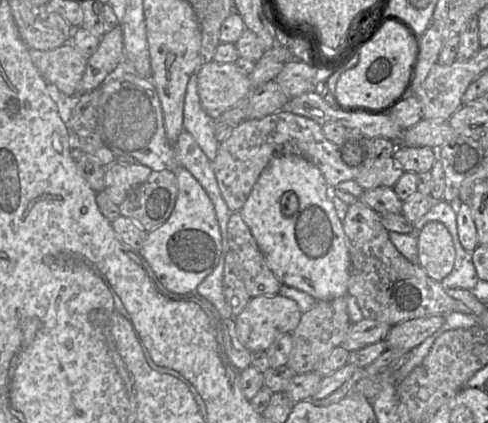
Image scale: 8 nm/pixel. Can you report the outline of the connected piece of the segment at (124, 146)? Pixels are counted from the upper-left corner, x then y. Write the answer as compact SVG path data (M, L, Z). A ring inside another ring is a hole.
M125 68L115 77L109 77L99 87L95 133L114 156L130 156L137 163L149 167L152 171L164 169L175 171L178 167L183 167L196 178L206 191L214 206L219 224L222 252L215 269L204 278L195 291L213 307L219 321L231 318L232 312L223 294L223 270L225 254L230 250L227 224L232 212L220 193L212 161L208 159L191 134L183 130L174 145L169 143L166 137L160 99L151 79L139 76L131 69Z

